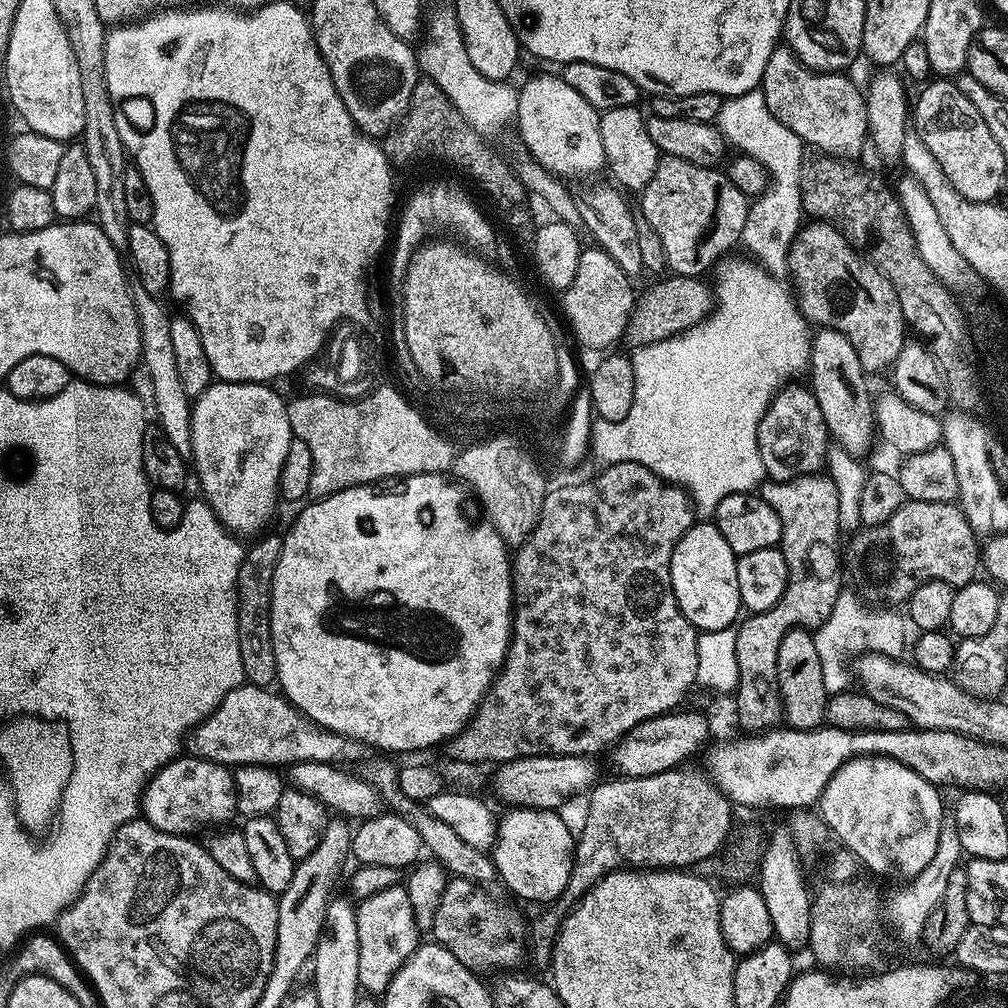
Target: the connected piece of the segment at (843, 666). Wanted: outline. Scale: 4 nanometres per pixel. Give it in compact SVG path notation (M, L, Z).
M841 591L839 598L834 602L834 610L830 610L830 618L826 618L826 622L822 622L822 626L814 632L814 646L817 647L822 665L823 686L829 695L843 692L849 687L850 674L847 662L851 658L865 652L874 652L899 659L909 643L908 632L904 629L906 620L901 613L901 617L896 613L899 611L889 611L892 612L889 616L871 616L859 603L861 604L861 601L853 591Z

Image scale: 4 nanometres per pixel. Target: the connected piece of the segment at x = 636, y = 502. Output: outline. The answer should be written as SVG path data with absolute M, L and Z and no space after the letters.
M618 462L610 464L599 469L601 472L593 478L592 484L564 484L561 488L553 487L546 494L546 498L542 502L542 514L538 518L538 526L534 526L534 530L528 535L528 540L524 544L519 545L515 549L514 559L512 560L512 594L514 597L514 615L512 618L512 638L508 645L508 657L504 660L504 667L500 669L499 676L492 681L492 687L488 689L483 700L480 701L475 715L468 722L468 727L463 732L452 737L447 741L449 761L467 763L470 765L480 764L497 764L503 766L509 760L522 760L526 756L592 756L605 748L611 749L616 741L620 740L630 730L634 730L634 726L638 726L642 722L646 722L655 716L661 716L667 712L679 709L680 704L684 700L684 695L696 684L696 675L698 674L698 642L697 628L692 625L689 620L682 614L682 610L676 601L676 595L672 589L672 575L670 574L670 562L674 554L674 546L678 546L678 542L691 530L694 523L694 505L690 499L689 493L683 488L669 484L667 480L662 480L651 472L650 469L642 467L634 462Z

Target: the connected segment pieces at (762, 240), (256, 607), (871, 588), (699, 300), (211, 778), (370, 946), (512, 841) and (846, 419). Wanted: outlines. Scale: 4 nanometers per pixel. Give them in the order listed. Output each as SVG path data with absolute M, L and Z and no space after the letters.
M757 90L729 96L721 103L720 112L714 121L729 145L736 147L737 153L762 162L768 172L768 186L749 203L746 226L742 226L740 244L748 247L753 261L765 270L781 270L788 267L788 255L796 234L802 227L802 194L800 193L800 171L806 158L806 145L766 106L764 93Z
M261 535L257 544L248 544L238 570L236 605L238 606L238 642L242 650L242 670L247 683L271 689L277 683L274 642L270 630L272 617L272 583L280 557L281 537Z
M905 499L903 506L894 514L890 514L886 523L869 528L861 527L849 536L852 537L849 540L847 537L846 547L842 552L843 567L846 569L847 575L848 572L852 575L852 580L856 583L855 591L865 601L868 599L872 604L907 605L914 590L918 590L918 586L931 580L941 580L951 584L955 589L961 588L962 585L971 584L973 580L977 579L978 569L982 564L978 544L976 548L978 533L971 528L963 510L955 503L942 504Z
M675 274L669 277L669 280L662 280L654 285L646 298L642 296L637 299L626 333L626 338L633 343L633 347L671 340L672 337L687 332L695 324L701 324L713 315L714 292L703 284L703 279Z
M177 755L166 767L158 769L144 787L142 816L158 830L177 834L191 833L192 820L218 826L236 812L236 782L225 765L197 756Z
M407 887L378 890L370 898L356 904L358 922L358 978L361 989L368 994L383 994L390 986L394 974L415 954L422 934L414 922L414 910L410 910L410 894Z
M516 806L511 810L508 810L508 813L506 813L505 816L501 815L499 817L498 823L496 825L496 840L494 847L491 849L490 855L492 857L492 861L496 864L496 874L499 883L501 885L504 883L505 886L508 887L514 895L521 896L521 898L524 900L548 900L544 902L554 902L566 890L566 882L572 873L572 858L574 855L574 832L571 832L571 830L568 829L567 822L559 816L560 814L561 813L559 811L549 810L546 808L526 808L523 806Z
M820 328L817 333L812 336L810 387L814 398L818 398L818 406L822 406L828 435L850 455L867 457L872 448L872 436L874 440L874 396L868 393L869 377L862 362L858 362L858 354L854 354L854 346L850 346L846 334L833 328Z

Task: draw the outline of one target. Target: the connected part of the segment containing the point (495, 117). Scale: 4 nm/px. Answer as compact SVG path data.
M445 10L432 26L427 27L428 41L418 48L418 63L421 73L433 82L437 83L442 93L446 94L446 98L453 103L461 114L462 118L466 118L466 122L474 128L474 130L485 138L492 138L495 132L503 130L507 124L511 125L516 119L516 94L517 89L511 88L511 83L502 80L491 80L486 78L486 74L478 74L478 70L474 70L474 62L470 62L470 54L466 54L466 42L460 33L460 27L456 21L455 15L451 11Z

